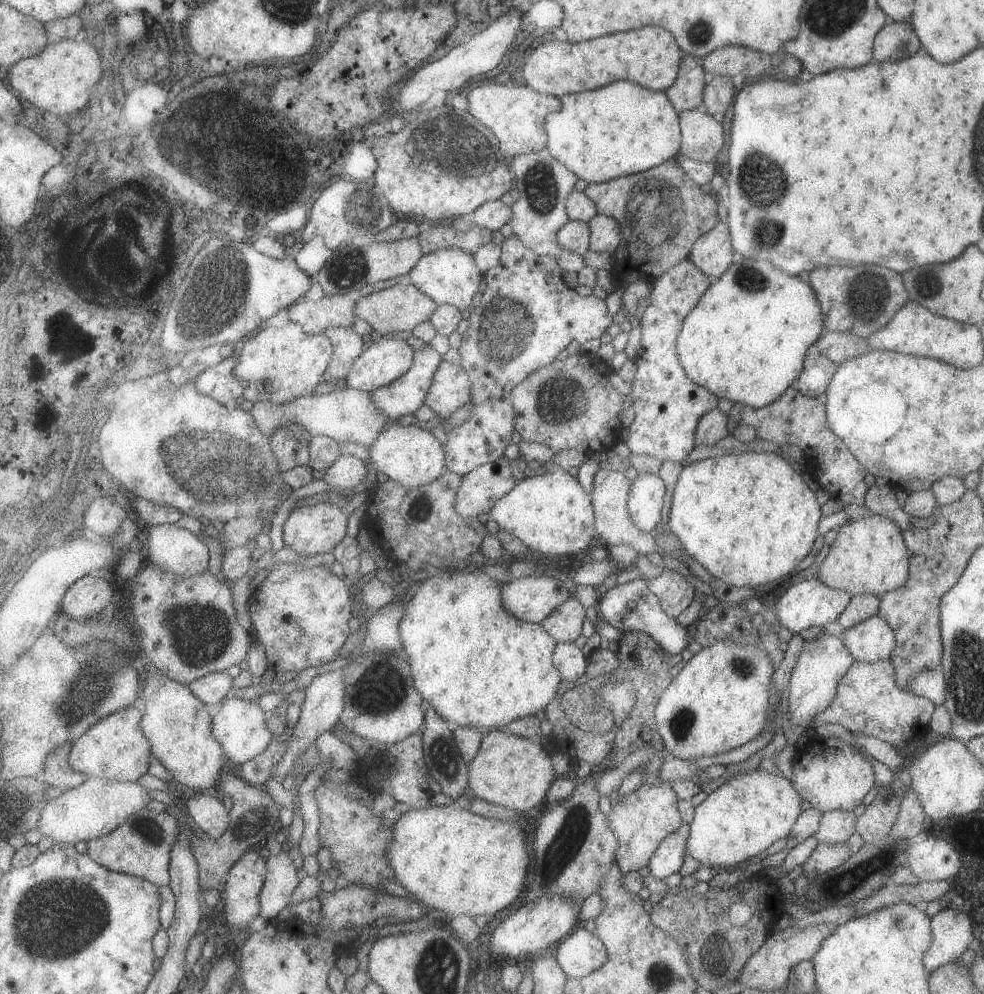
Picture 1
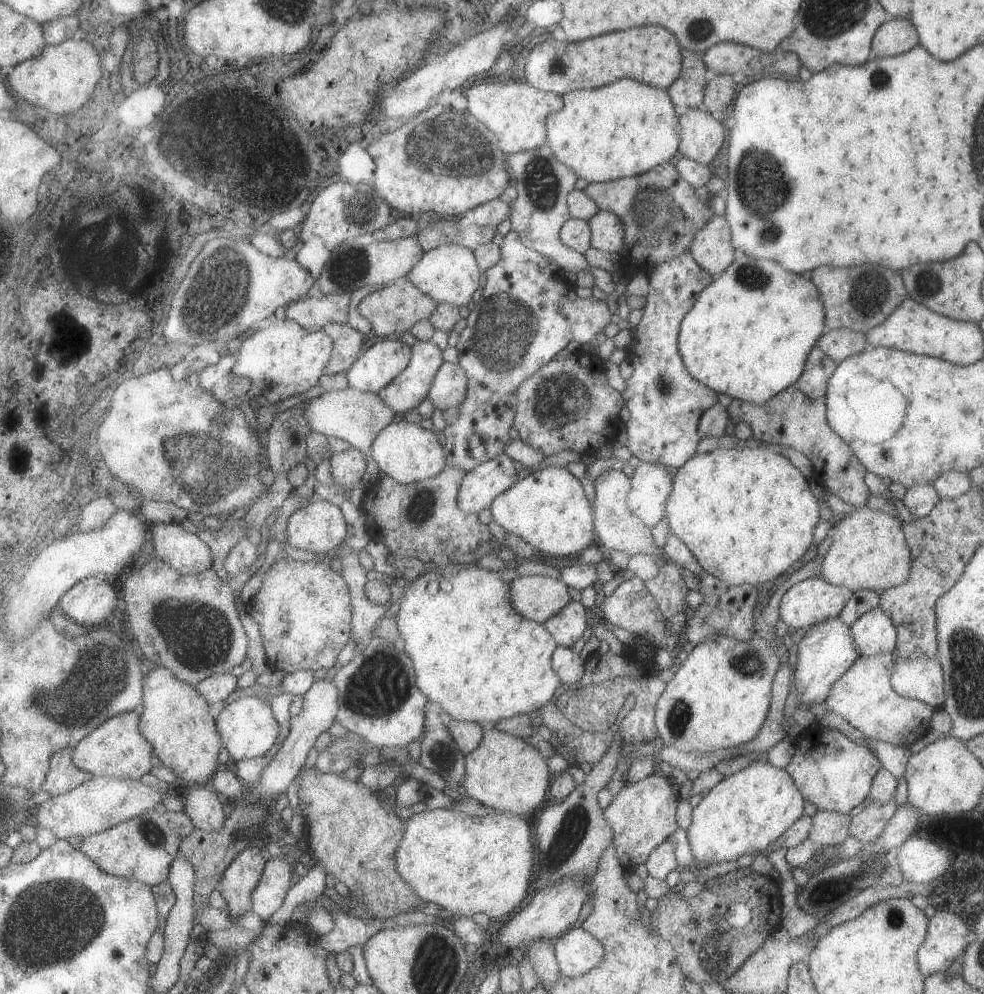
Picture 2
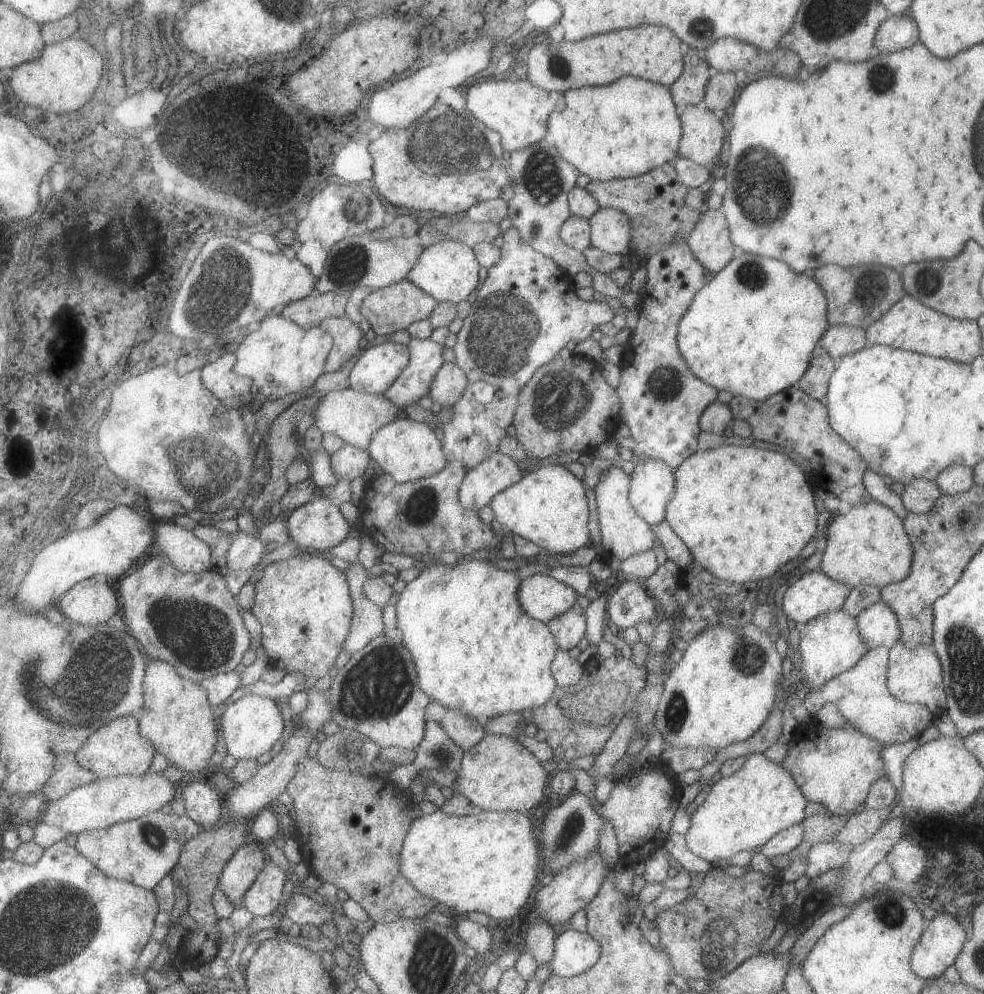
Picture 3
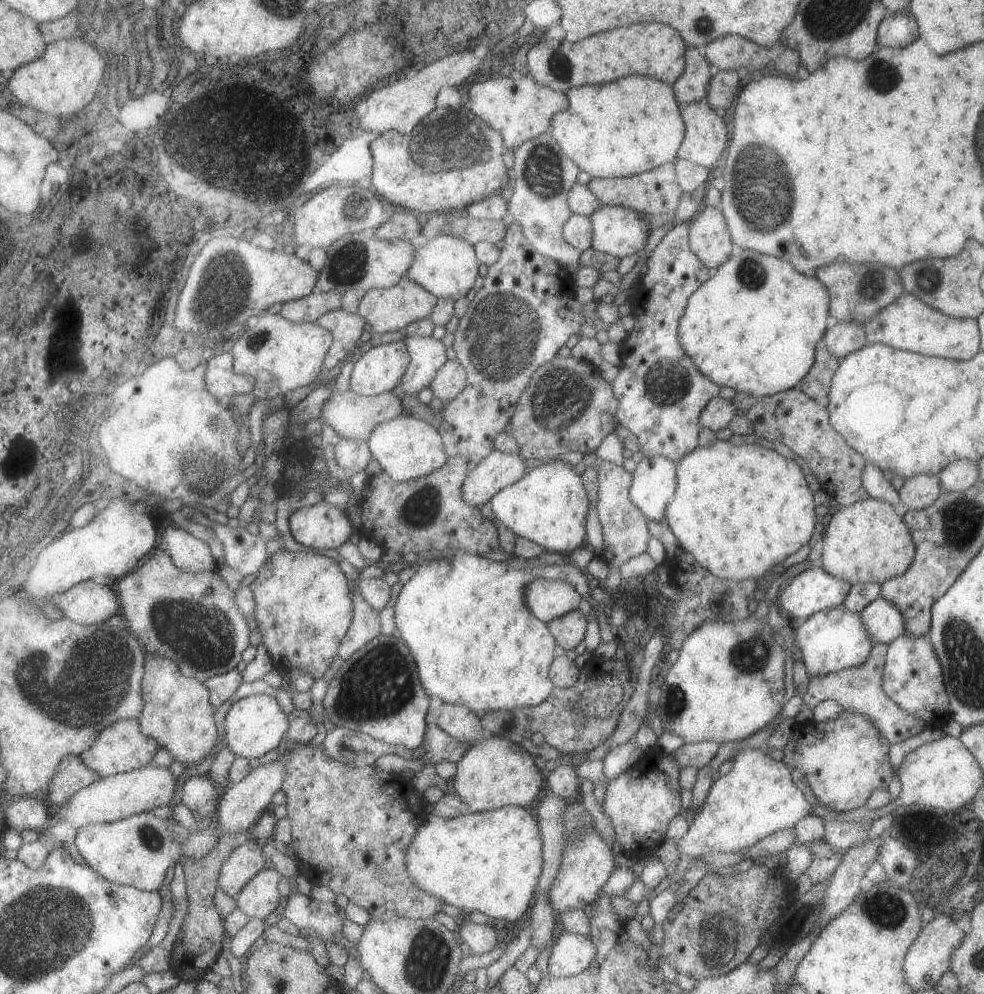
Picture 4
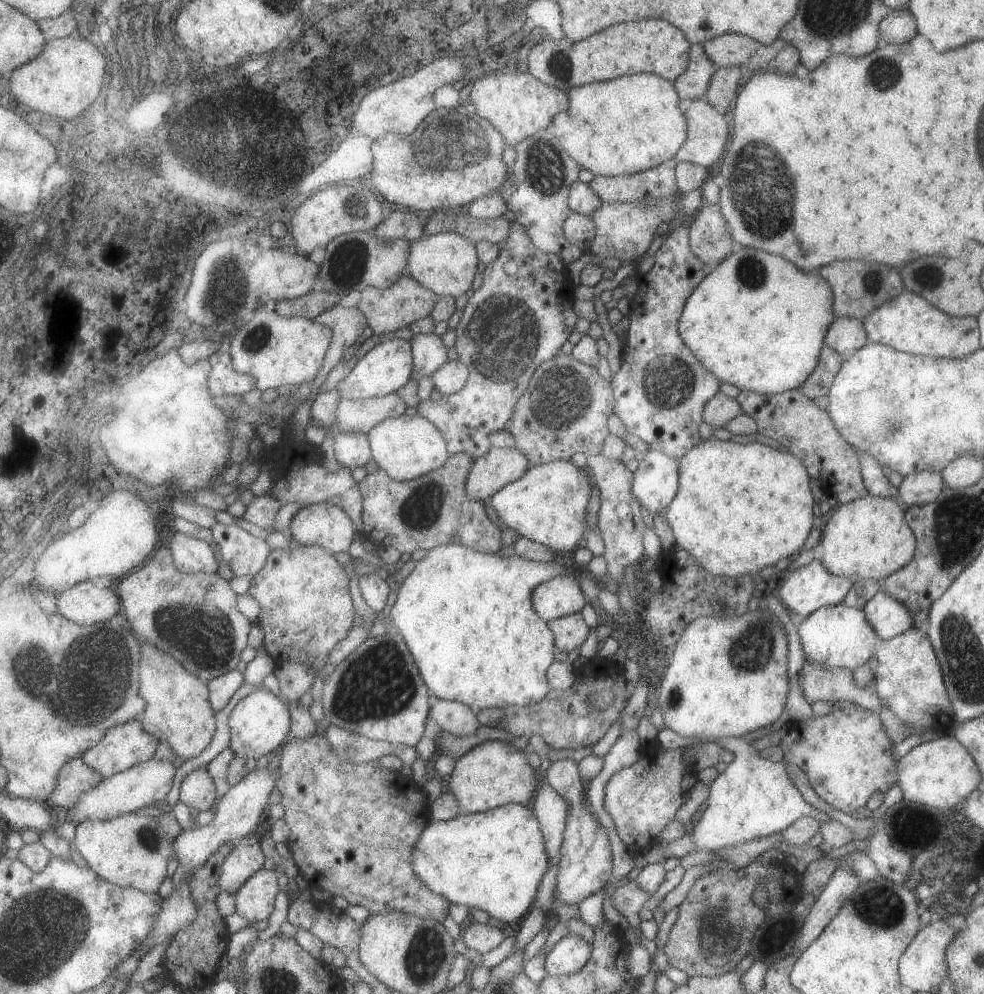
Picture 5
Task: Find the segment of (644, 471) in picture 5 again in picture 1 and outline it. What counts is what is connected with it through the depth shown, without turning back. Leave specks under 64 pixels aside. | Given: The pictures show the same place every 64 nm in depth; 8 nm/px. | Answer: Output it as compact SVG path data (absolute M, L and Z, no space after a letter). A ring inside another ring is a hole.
M639 474L629 493L628 513L641 532L652 533L661 520L665 486L657 474Z

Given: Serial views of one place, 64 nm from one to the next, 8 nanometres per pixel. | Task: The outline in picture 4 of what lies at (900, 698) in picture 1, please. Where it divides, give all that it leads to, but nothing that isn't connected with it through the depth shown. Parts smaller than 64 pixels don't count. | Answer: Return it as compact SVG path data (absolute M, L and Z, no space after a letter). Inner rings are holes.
M878 644L875 651L870 652L865 662L862 662L859 666L849 667L830 675L809 677L802 702L812 711L813 707L817 706L819 702L833 700L833 702L837 702L841 706L843 711L849 710L852 713L862 714L870 720L870 723L874 725L879 734L888 740L889 745L916 735L927 726L926 722L918 716L902 711L902 708L889 700L881 688L885 655L885 645Z

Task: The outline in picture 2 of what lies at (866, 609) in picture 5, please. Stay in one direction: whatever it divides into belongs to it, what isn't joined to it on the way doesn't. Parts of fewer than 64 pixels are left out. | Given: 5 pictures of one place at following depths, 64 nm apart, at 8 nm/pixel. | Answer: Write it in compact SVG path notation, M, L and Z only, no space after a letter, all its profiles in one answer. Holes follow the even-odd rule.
M878 606L850 624L849 636L856 653L862 657L891 654L896 645L893 623Z

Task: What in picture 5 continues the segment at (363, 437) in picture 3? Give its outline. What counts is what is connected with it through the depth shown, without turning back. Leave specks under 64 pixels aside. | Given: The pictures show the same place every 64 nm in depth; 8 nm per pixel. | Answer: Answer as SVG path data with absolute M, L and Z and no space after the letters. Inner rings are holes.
M395 393L368 399L340 399L333 428L336 432L368 433L380 422L409 412L405 400Z

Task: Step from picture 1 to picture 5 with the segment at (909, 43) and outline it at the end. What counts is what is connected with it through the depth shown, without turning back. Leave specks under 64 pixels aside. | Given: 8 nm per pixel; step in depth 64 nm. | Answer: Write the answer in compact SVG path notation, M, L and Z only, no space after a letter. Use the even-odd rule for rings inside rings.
M907 7L890 9L878 24L879 43L881 45L905 44L917 34L915 26L915 17Z

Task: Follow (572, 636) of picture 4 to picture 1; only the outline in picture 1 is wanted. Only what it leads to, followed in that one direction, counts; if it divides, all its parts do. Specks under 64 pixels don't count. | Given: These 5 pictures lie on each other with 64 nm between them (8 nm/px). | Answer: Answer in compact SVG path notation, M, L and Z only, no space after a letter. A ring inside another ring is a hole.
M571 597L542 622L546 631L558 642L575 642L583 634L583 624L587 618L585 605L577 598Z

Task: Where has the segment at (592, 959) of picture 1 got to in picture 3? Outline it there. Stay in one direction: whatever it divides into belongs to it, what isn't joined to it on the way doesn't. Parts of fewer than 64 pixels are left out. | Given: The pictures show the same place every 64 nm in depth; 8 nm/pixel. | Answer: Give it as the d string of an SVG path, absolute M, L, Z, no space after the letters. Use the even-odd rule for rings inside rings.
M568 927L557 937L551 973L576 977L588 971L600 958L598 942L587 931Z

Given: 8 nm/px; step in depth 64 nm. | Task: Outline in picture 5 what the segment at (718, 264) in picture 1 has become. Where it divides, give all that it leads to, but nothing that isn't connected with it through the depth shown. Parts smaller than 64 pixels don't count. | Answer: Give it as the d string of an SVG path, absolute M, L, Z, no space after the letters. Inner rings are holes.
M702 202L689 227L691 252L708 266L720 263L731 254L730 230L718 203Z

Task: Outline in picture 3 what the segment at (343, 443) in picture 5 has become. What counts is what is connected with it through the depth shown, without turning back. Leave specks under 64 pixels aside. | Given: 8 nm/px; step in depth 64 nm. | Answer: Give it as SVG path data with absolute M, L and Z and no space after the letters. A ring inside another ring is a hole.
M346 443L343 448L332 454L332 465L339 480L351 481L355 480L357 476L362 477L367 472L371 459L372 455L369 451Z

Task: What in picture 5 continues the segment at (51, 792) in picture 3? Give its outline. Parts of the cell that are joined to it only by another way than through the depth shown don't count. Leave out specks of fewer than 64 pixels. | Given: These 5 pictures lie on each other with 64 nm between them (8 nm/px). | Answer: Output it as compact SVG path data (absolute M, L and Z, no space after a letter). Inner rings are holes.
M70 758L57 777L58 785L50 796L50 803L70 809L84 792L102 782L104 776L83 758Z

